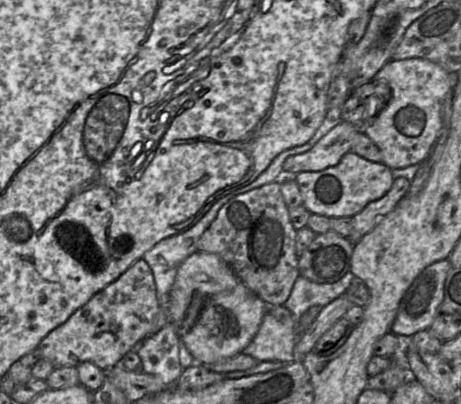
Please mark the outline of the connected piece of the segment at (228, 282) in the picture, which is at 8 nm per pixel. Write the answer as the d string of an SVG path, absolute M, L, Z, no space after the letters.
M196 252L185 259L168 294L169 323L175 326L195 363L204 366L242 353L256 336L268 311L269 306L213 253Z

